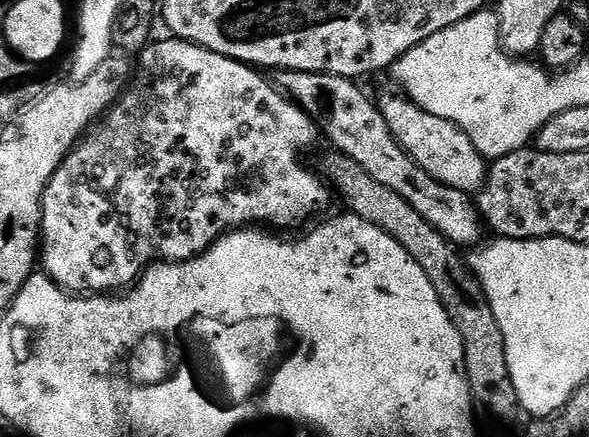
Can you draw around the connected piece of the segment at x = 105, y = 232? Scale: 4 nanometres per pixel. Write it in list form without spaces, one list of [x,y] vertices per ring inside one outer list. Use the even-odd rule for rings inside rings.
[[[153,40],[140,50],[134,61],[130,84],[125,88],[120,100],[100,118],[90,135],[85,136],[68,154],[68,158],[60,164],[44,192],[40,218],[42,269],[51,277],[52,282],[73,295],[115,294],[131,286],[148,266],[169,261],[189,261],[199,257],[215,241],[234,229],[256,227],[264,223],[260,221],[273,221],[277,230],[288,231],[284,229],[298,224],[299,221],[308,221],[311,217],[319,218],[327,214],[327,209],[331,207],[332,201],[334,202],[333,190],[317,174],[316,178],[304,162],[304,152],[315,143],[316,137],[318,138],[316,124],[291,97],[281,93],[269,78],[269,82],[264,78],[267,76],[263,72],[257,71],[251,65],[244,65],[226,55],[218,55],[189,41],[167,40]]]

